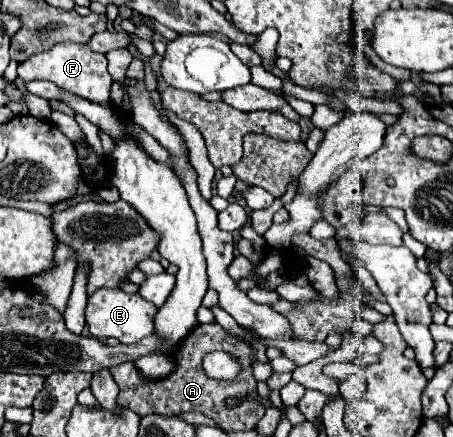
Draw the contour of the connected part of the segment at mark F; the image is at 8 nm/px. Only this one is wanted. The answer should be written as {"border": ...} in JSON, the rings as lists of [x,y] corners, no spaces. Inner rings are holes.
{"border":[[[59,42],[53,48],[33,54],[25,62],[21,62],[17,72],[19,72],[19,78],[23,78],[23,80],[49,80],[49,82],[57,84],[57,88],[71,92],[83,100],[95,102],[95,104],[109,102],[109,92],[111,92],[113,80],[107,72],[107,58],[105,58],[105,54],[93,52],[85,44]]]}

